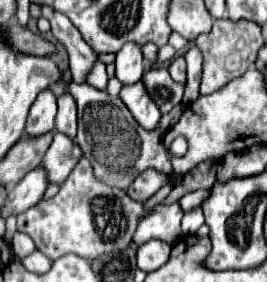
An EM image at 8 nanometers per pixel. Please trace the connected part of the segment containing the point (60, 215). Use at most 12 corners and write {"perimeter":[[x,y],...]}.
{"perimeter":[[82,157],[18,215],[50,261],[126,249],[152,211]]}

